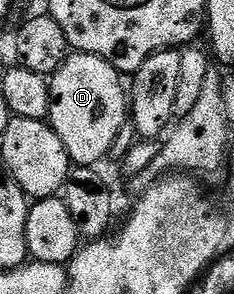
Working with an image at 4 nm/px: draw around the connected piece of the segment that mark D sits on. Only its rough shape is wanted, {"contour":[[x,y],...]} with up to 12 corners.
{"contour":[[69,54],[47,122],[84,169],[130,119],[121,72]]}

